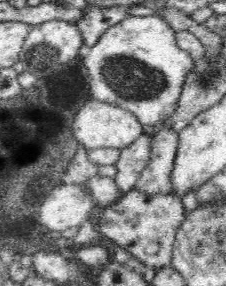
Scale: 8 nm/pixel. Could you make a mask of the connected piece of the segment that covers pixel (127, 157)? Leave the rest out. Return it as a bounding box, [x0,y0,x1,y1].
[114,133,152,195]

